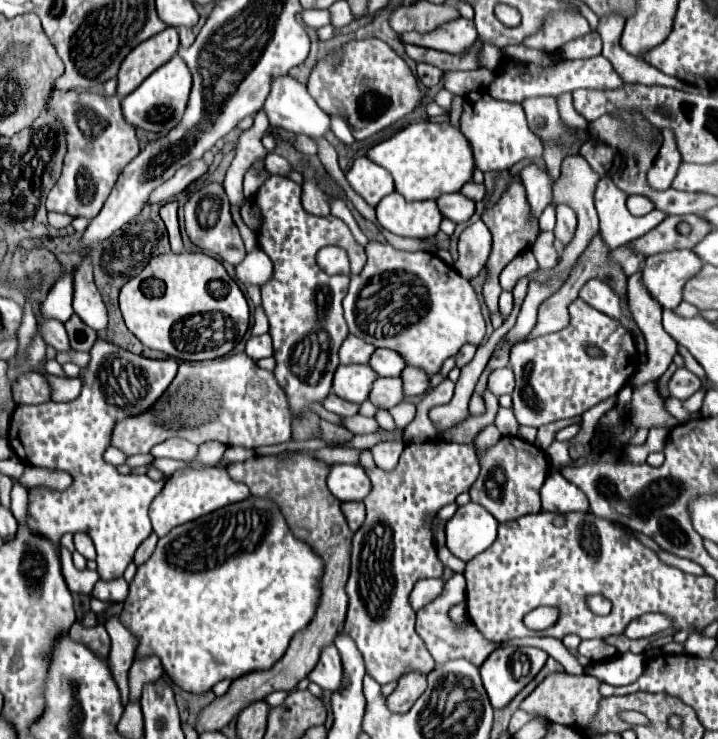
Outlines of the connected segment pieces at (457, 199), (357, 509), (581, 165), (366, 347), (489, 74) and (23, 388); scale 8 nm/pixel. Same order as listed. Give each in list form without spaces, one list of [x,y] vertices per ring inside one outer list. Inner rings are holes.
[[[456,192],[456,194],[444,194],[436,202],[438,202],[438,208],[440,208],[442,216],[444,218],[450,218],[456,224],[468,222],[470,216],[474,214],[474,202],[468,200],[460,192]]]
[[[342,502],[342,512],[348,520],[348,526],[352,532],[356,532],[364,524],[364,504],[362,502]]]
[[[572,156],[572,158],[564,158],[562,162],[562,174],[560,178],[552,185],[553,201],[552,205],[558,205],[560,203],[568,203],[572,208],[576,208],[576,214],[578,214],[578,228],[576,228],[576,234],[570,242],[570,246],[564,250],[564,258],[562,262],[558,264],[558,268],[554,268],[552,272],[548,272],[546,276],[540,276],[536,278],[538,282],[546,282],[550,276],[554,274],[560,274],[564,268],[572,266],[574,260],[586,250],[586,244],[592,240],[592,236],[598,234],[598,214],[596,214],[596,208],[594,208],[594,202],[592,202],[592,194],[594,194],[594,186],[598,182],[598,174],[588,166],[588,162],[582,158],[582,156]]]
[[[348,336],[340,348],[340,364],[368,364],[374,348],[356,336]]]
[[[478,68],[470,71],[444,72],[444,88],[450,90],[456,96],[466,96],[472,90],[489,86],[495,78],[496,72],[486,68]]]
[[[40,372],[23,374],[14,384],[14,400],[16,404],[44,404],[52,398],[52,388]]]

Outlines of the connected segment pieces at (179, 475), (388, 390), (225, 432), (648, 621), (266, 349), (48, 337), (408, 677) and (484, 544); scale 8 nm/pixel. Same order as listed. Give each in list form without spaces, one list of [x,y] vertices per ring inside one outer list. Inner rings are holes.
[[[182,468],[166,480],[164,490],[152,500],[150,520],[152,520],[154,532],[158,536],[166,536],[172,528],[186,524],[190,520],[196,520],[204,514],[210,514],[210,512],[214,512],[222,506],[228,506],[232,502],[240,502],[240,500],[248,498],[248,494],[250,494],[248,486],[234,482],[228,476],[228,472],[222,470],[222,468],[200,468],[200,470]]]
[[[378,378],[370,392],[370,402],[378,408],[394,408],[404,400],[404,388],[400,378]]]
[[[244,352],[206,361],[182,361],[170,388],[140,416],[128,416],[116,422],[110,444],[126,456],[148,454],[154,444],[172,436],[184,438],[196,446],[216,440],[226,446],[256,448],[282,444],[290,440],[292,420],[288,396],[272,372],[256,366]]]
[[[644,614],[636,620],[632,620],[624,634],[632,640],[638,640],[638,638],[648,638],[652,634],[658,634],[658,632],[664,632],[664,630],[670,630],[672,628],[672,618],[670,616],[664,616],[664,614]]]
[[[262,334],[262,336],[250,338],[246,342],[246,354],[252,360],[260,360],[260,358],[272,356],[272,338],[270,338],[270,334]]]
[[[48,320],[40,326],[42,330],[42,336],[46,340],[46,344],[54,346],[56,352],[70,352],[70,344],[68,344],[68,334],[66,334],[66,328],[62,322],[58,320]]]
[[[408,672],[398,680],[396,690],[386,698],[388,708],[392,712],[408,712],[412,704],[422,696],[424,688],[428,686],[428,674],[426,672]]]
[[[468,502],[446,522],[446,546],[456,558],[468,562],[492,546],[496,540],[496,528],[498,522],[490,512],[480,504]]]

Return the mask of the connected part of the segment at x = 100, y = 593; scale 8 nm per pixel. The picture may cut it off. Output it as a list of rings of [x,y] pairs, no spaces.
[[[124,578],[114,579],[114,582],[98,580],[94,586],[94,598],[101,601],[124,602],[129,593],[129,584]]]

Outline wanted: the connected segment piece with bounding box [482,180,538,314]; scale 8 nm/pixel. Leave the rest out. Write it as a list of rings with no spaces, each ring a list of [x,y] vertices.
[[[514,180],[508,190],[504,192],[504,196],[500,198],[500,202],[490,208],[490,210],[484,210],[482,214],[482,220],[484,224],[488,226],[488,230],[492,232],[492,254],[488,258],[488,280],[484,284],[484,302],[488,304],[488,310],[492,314],[498,312],[498,296],[500,296],[500,284],[498,284],[498,276],[502,272],[502,268],[514,260],[516,254],[528,250],[534,240],[536,240],[536,234],[538,234],[538,226],[530,222],[530,208],[528,208],[528,202],[526,202],[526,192],[524,192],[524,186],[522,182]]]

